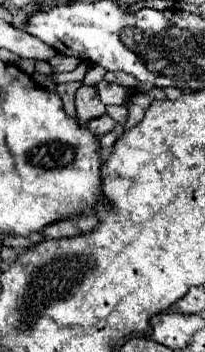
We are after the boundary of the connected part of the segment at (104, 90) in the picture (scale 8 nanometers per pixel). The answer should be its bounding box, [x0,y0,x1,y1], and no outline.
[97,83,127,105]

